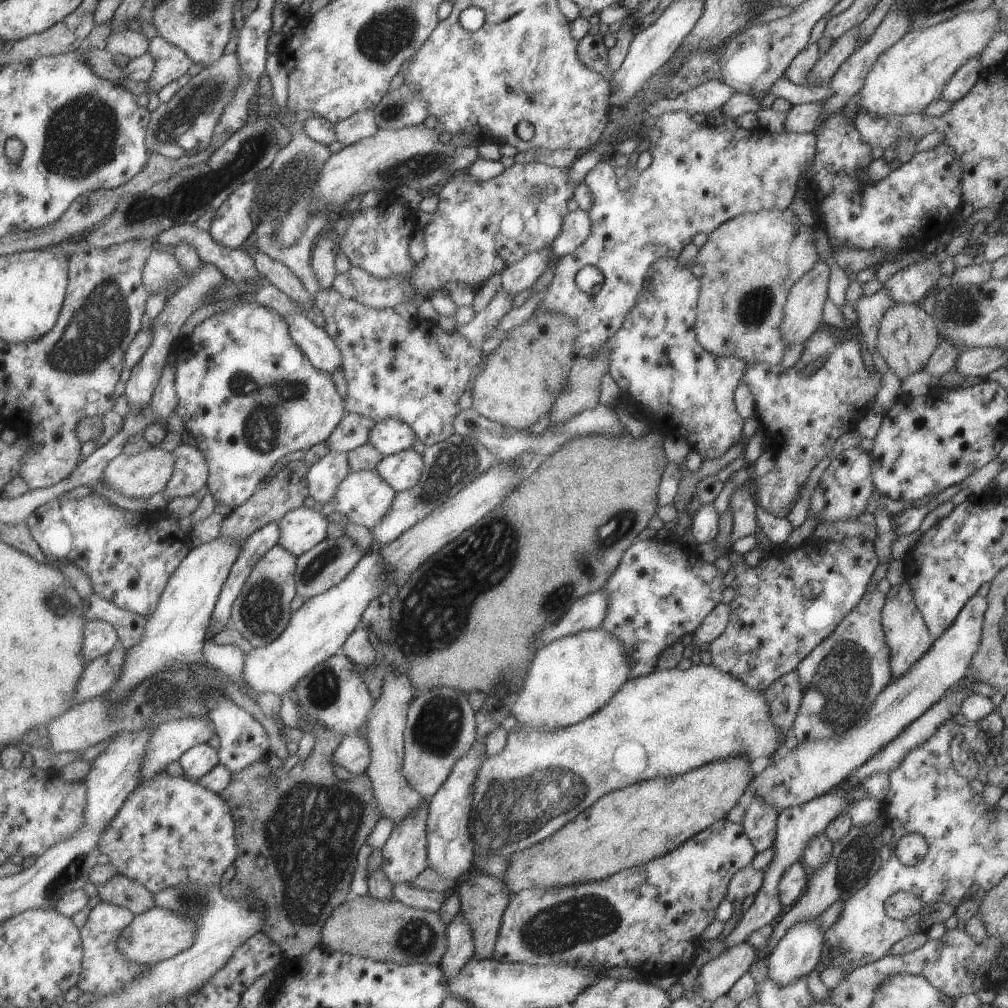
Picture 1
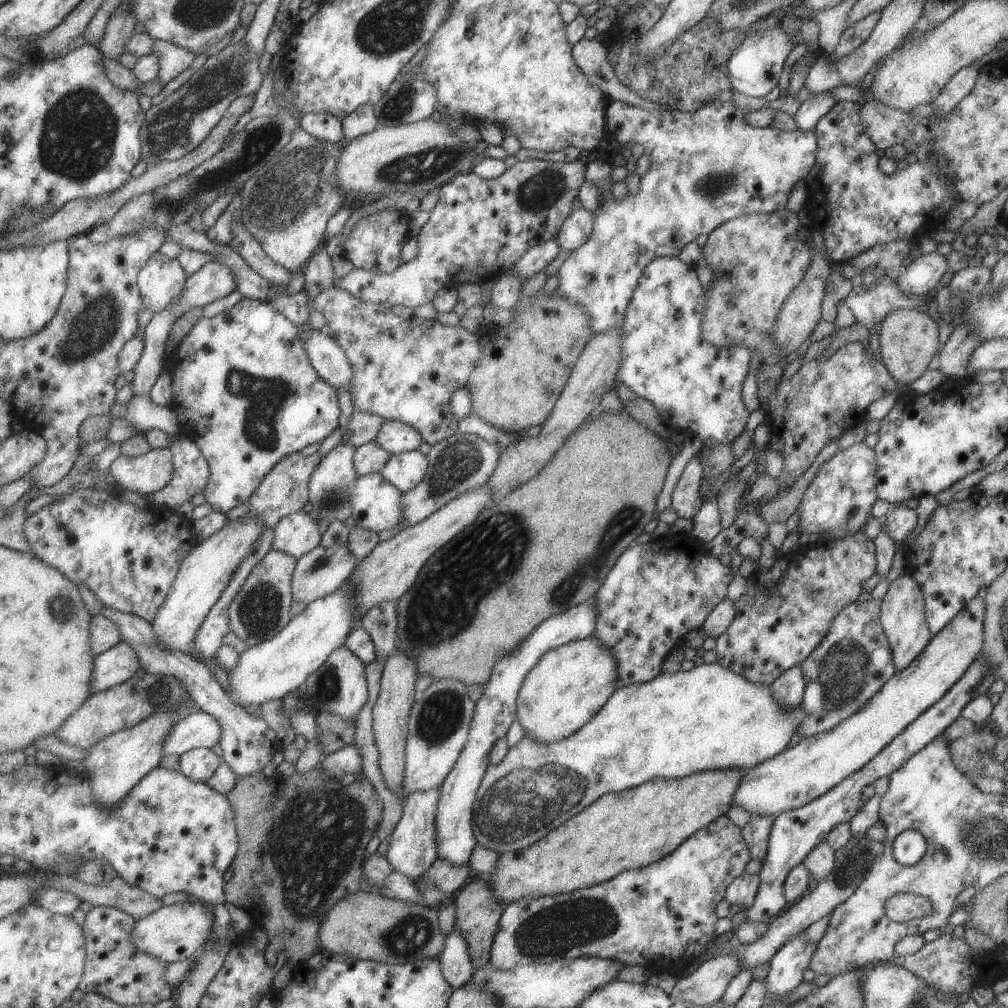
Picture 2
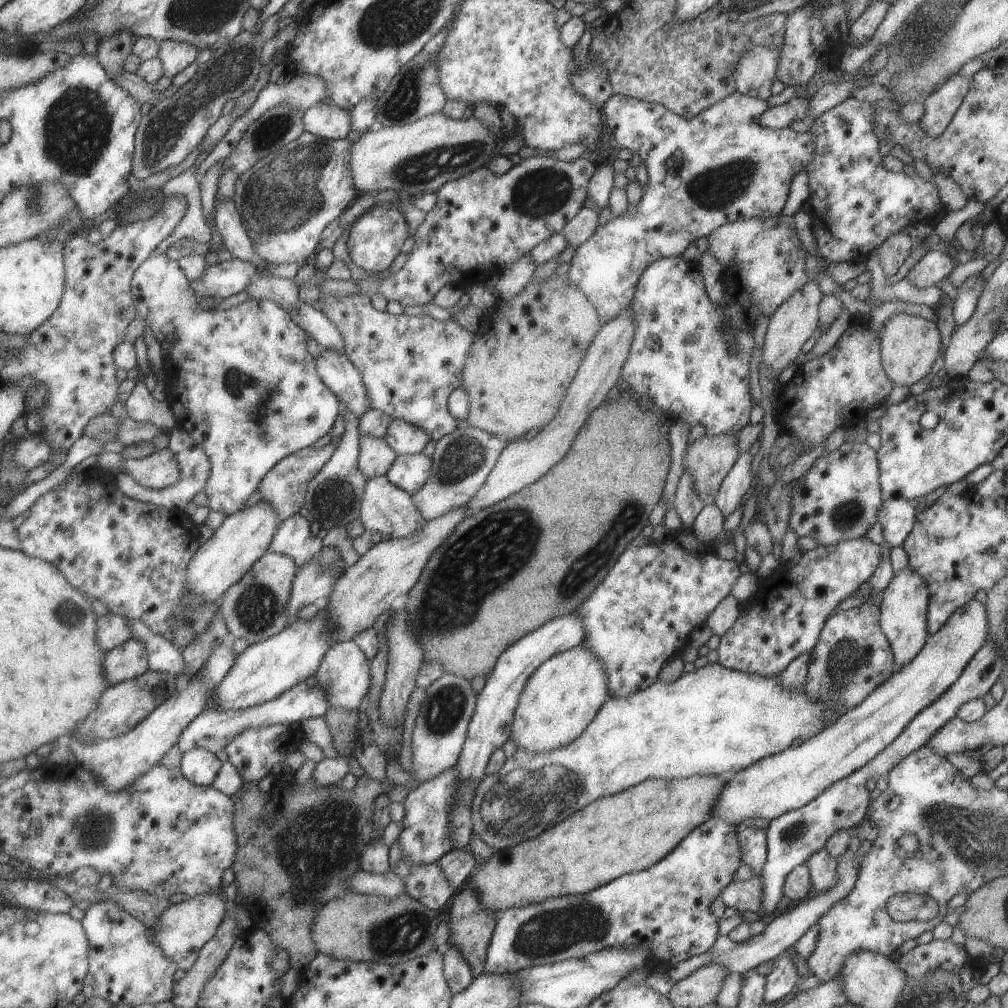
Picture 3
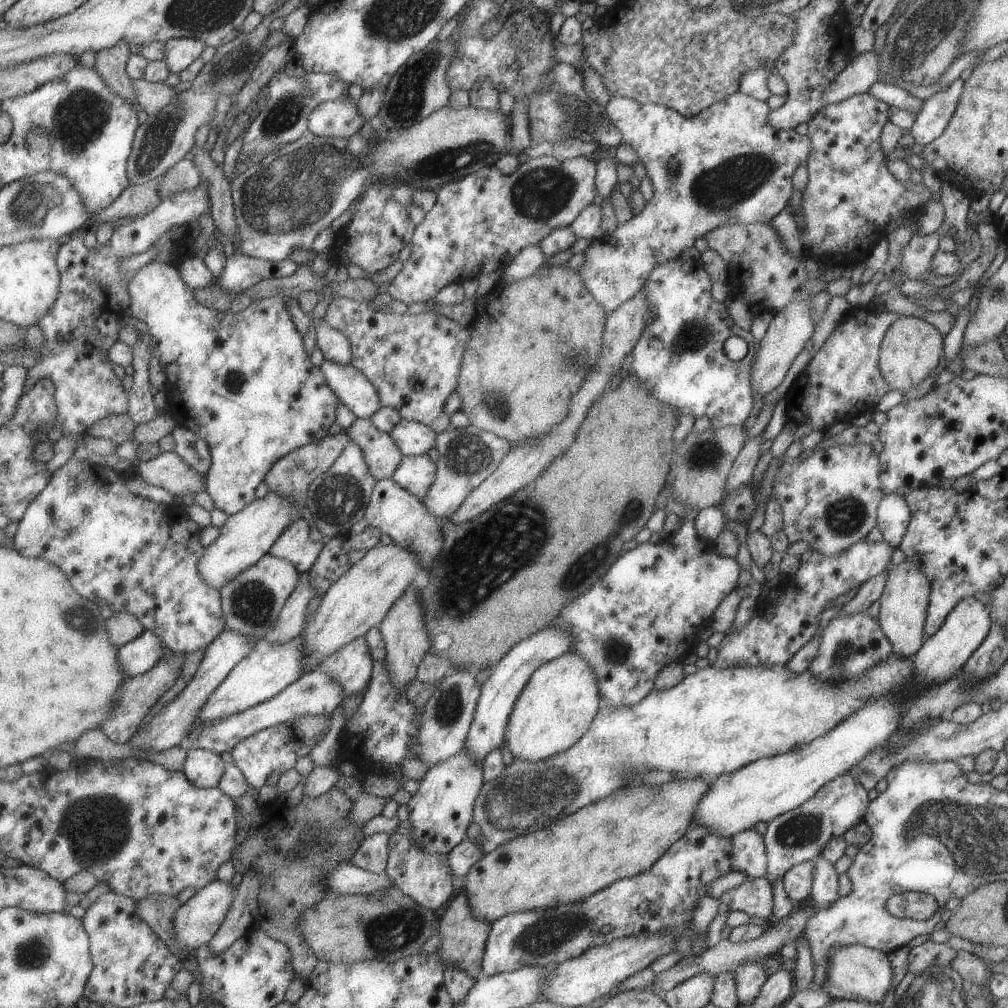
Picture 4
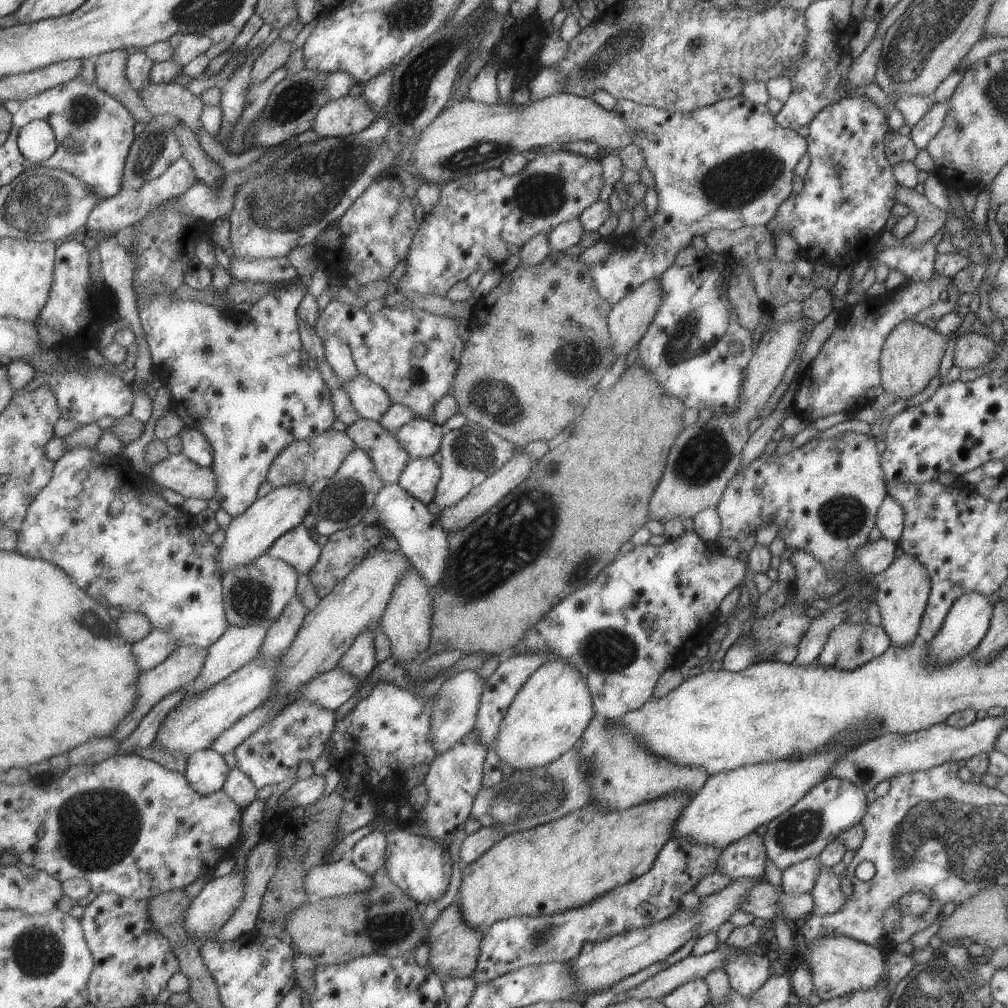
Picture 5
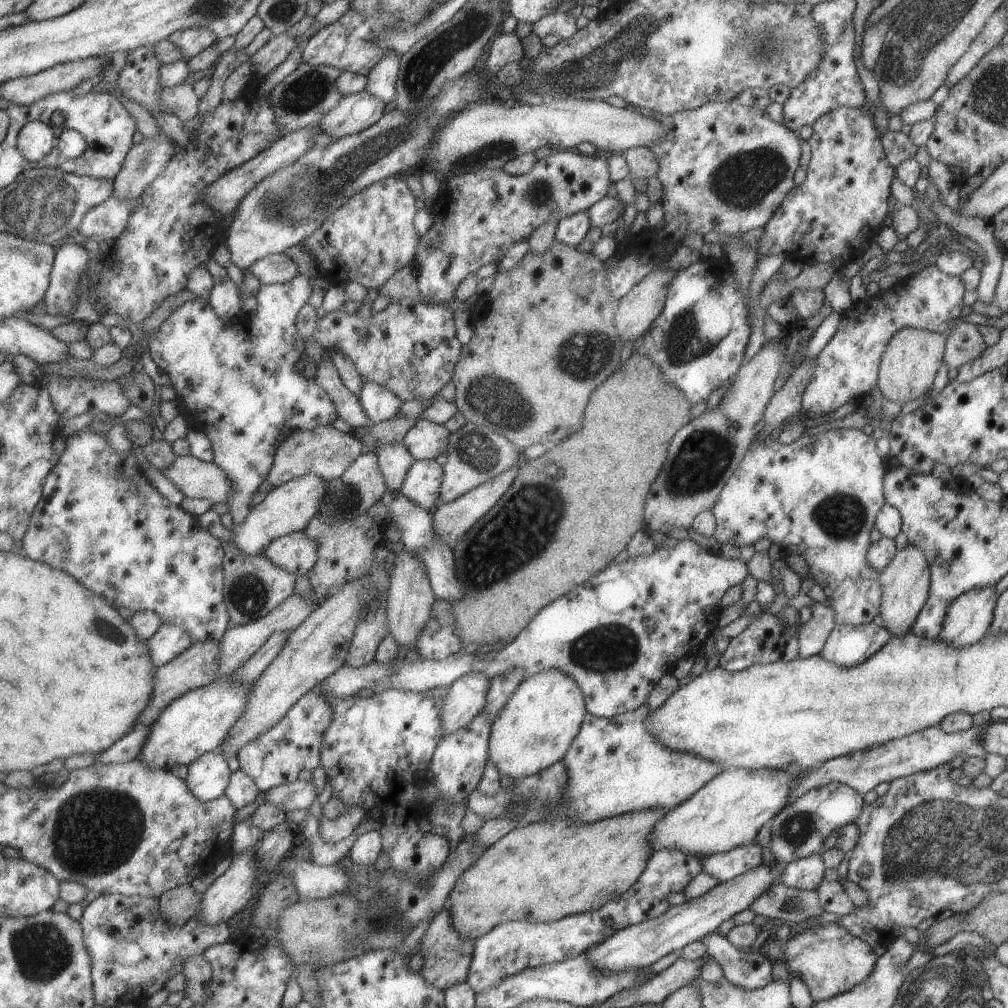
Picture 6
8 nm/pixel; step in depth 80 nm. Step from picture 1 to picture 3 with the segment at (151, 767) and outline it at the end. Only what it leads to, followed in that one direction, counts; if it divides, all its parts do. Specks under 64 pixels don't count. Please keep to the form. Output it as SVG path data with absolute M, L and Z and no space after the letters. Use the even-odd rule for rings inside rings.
M312 675L305 678L303 682L295 684L283 694L279 694L277 698L263 704L238 710L212 711L204 709L181 730L181 734L177 734L175 746L177 746L177 750L181 750L182 754L193 748L209 750L211 753L219 752L229 744L229 740L233 740L233 736L237 736L245 728L261 728L261 726L278 723L297 725L301 720L307 720L307 718L323 717L328 707L327 694L317 686L315 675Z

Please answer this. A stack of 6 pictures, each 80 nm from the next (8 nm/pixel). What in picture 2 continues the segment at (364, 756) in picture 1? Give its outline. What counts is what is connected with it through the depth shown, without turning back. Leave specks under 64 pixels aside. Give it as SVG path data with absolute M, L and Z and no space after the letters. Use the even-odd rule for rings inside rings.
M345 744L337 751L321 758L321 768L327 776L339 780L342 774L361 774L361 756L355 744Z

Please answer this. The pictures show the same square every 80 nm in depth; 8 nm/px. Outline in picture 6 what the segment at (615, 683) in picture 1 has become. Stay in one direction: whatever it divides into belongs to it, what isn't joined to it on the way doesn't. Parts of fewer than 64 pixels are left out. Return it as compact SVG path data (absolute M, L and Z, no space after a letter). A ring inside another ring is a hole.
M545 669L523 678L509 695L490 724L487 756L501 776L509 776L515 782L524 776L539 774L549 765L561 761L567 747L577 734L585 710L583 695L576 682L557 669Z

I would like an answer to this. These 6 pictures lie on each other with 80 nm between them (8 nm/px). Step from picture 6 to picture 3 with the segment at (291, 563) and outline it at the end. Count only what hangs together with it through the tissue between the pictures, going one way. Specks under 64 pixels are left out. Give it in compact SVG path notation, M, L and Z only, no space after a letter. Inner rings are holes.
M296 513L279 522L267 552L289 556L297 567L307 564L307 560L320 553L323 548L321 541L320 532L313 522Z

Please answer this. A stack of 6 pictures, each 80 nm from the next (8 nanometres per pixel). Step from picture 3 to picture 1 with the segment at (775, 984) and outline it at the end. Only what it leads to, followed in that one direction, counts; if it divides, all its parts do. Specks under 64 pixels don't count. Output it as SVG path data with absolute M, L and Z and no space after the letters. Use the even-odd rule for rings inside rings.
M818 918L795 923L765 958L767 978L783 987L807 975L819 961L823 941L824 933L820 931Z

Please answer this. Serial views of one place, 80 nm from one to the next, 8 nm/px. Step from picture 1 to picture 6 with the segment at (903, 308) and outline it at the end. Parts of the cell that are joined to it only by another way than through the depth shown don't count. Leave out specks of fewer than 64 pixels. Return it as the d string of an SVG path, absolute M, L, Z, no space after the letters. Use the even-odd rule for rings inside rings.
M905 327L898 330L886 344L880 358L876 387L883 398L891 402L911 402L932 388L944 351L945 334L935 334L926 330Z

